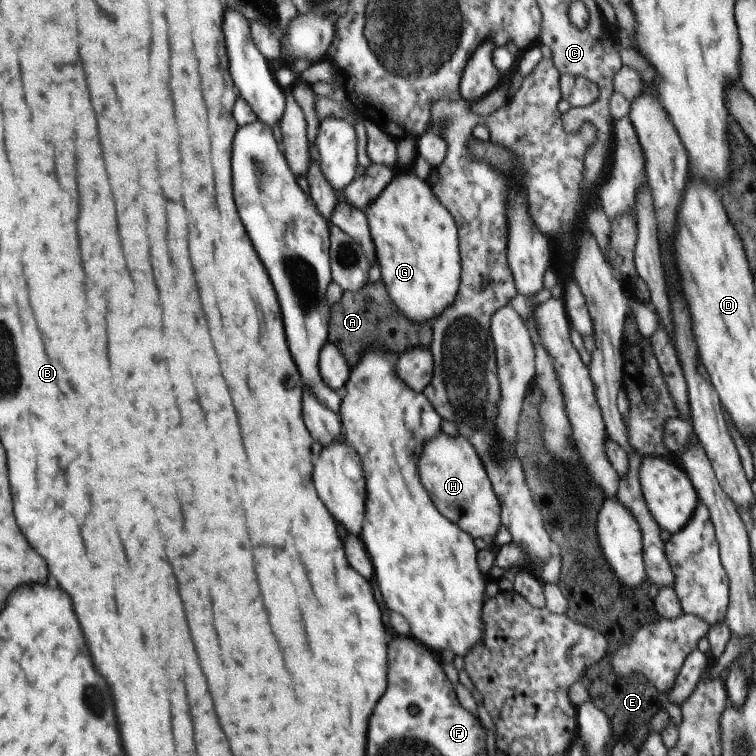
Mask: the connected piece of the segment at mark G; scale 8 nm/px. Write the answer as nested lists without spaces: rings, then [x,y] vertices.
[[[403,169],[365,212],[381,268],[381,280],[394,304],[414,322],[424,322],[450,306],[460,286],[459,232],[451,212],[433,193],[431,182]]]

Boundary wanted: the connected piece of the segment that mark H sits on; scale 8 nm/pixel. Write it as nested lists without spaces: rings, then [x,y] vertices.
[[[440,434],[424,446],[418,470],[420,480],[424,488],[428,488],[428,494],[432,496],[432,502],[440,514],[444,514],[472,538],[482,538],[490,548],[494,547],[494,538],[501,525],[501,504],[482,459],[470,442],[460,434],[456,437]]]

